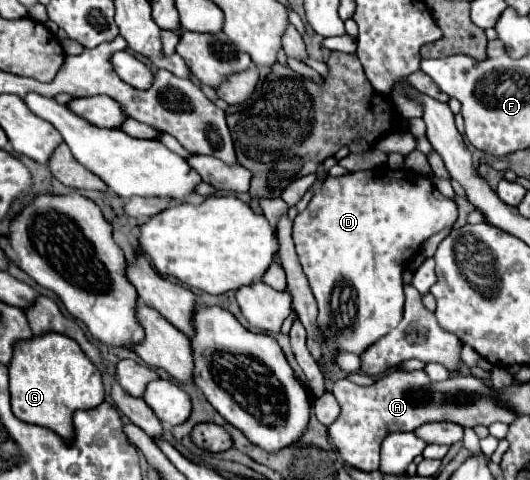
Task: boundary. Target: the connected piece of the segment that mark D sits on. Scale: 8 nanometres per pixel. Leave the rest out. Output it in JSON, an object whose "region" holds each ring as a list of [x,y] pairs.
{"region":[[[356,171],[344,177],[328,177],[322,183],[310,205],[294,219],[296,253],[318,303],[316,327],[324,339],[320,365],[336,365],[334,351],[360,355],[366,347],[398,327],[404,311],[402,273],[408,259],[420,251],[428,237],[444,227],[452,227],[456,217],[456,203],[446,199],[428,177],[412,171]]]}

